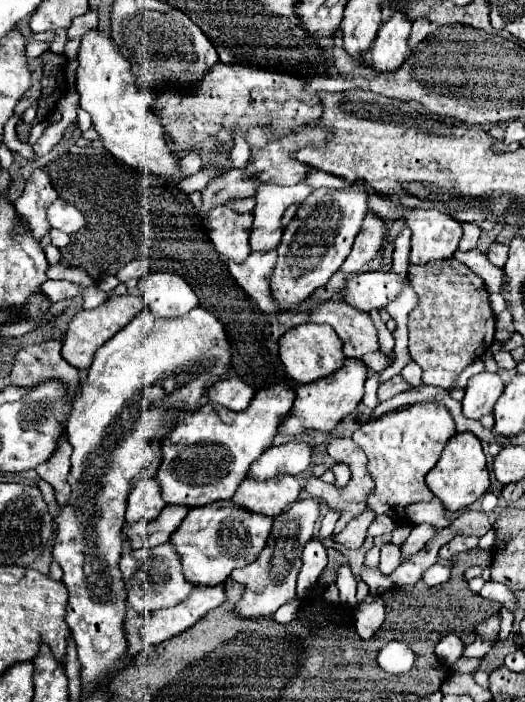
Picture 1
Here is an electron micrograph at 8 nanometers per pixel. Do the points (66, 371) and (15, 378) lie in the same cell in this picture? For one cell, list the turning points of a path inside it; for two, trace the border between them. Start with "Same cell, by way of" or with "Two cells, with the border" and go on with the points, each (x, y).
Same cell, by way of (40, 376)

